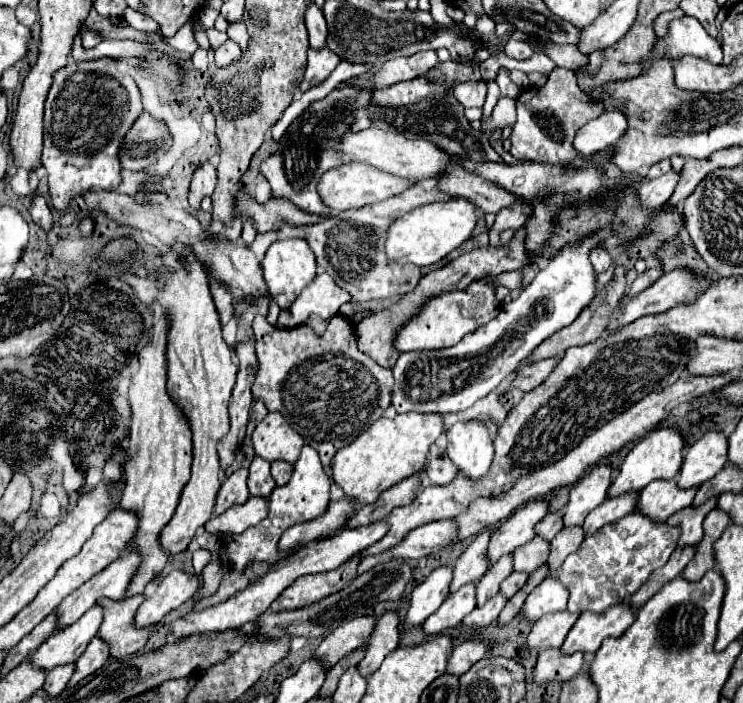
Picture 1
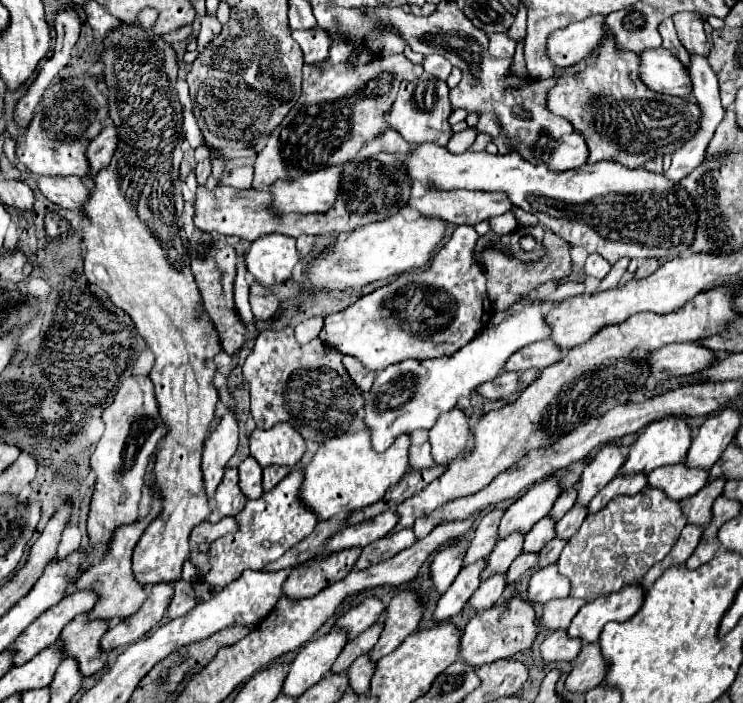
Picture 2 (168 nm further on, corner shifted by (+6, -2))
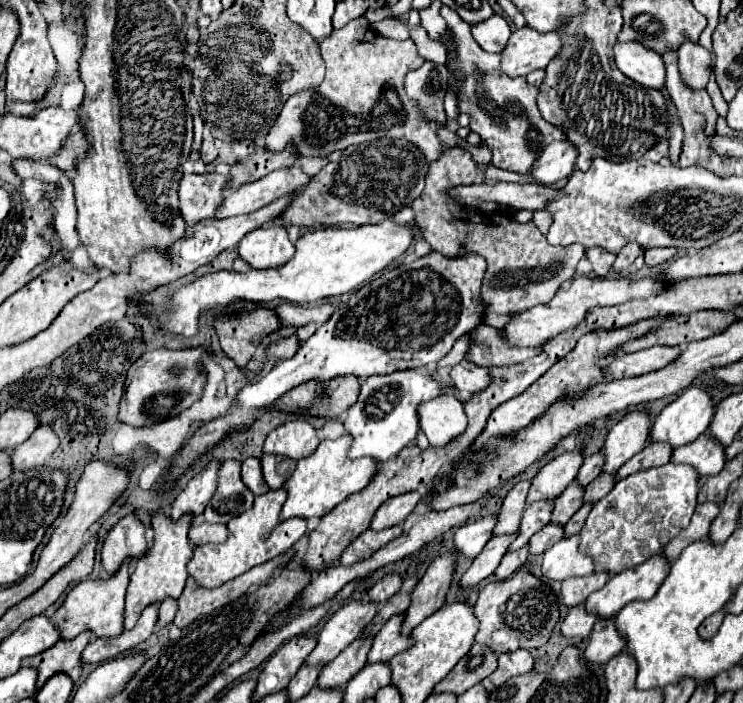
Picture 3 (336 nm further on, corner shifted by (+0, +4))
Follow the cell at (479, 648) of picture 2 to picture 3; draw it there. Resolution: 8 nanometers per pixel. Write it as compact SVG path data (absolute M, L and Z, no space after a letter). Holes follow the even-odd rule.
M519 569L513 577L505 581L487 583L481 589L479 599L475 603L475 615L481 623L475 641L491 647L497 655L545 645L551 637L551 631L561 619L559 599L551 589L551 585L535 577L527 569Z

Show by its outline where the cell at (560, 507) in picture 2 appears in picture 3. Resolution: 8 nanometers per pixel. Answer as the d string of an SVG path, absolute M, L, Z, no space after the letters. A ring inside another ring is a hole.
M603 449L597 451L595 455L589 455L589 457L585 459L585 463L581 465L579 475L577 475L579 485L585 487L587 483L591 483L591 481L601 473L601 469L603 469Z

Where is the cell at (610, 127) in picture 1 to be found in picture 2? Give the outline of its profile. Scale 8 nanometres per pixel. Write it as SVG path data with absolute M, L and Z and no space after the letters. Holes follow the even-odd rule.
M573 131L573 133L557 139L557 145L555 145L547 165L553 171L567 171L567 169L581 167L587 161L587 157L589 157L589 149L587 149L585 139L581 139L581 135L577 135L577 131Z

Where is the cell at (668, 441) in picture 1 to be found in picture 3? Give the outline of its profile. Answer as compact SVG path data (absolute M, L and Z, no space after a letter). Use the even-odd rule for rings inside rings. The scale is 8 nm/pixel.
M701 387L685 389L669 403L651 427L651 441L667 441L671 447L681 447L695 441L711 425L717 403Z

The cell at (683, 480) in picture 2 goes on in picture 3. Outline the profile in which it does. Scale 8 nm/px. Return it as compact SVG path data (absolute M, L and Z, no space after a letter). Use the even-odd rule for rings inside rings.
M703 433L691 445L675 449L671 461L693 465L699 475L715 475L725 465L725 447L709 433Z

